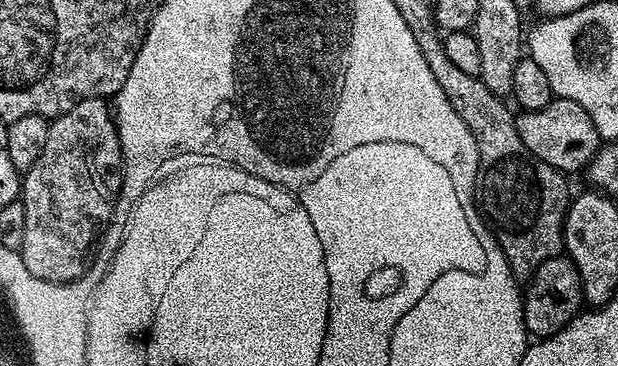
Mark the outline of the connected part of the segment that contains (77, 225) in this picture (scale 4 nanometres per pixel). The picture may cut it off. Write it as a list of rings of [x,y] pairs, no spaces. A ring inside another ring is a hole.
[[[104,98],[82,99],[77,106],[70,108],[60,117],[52,120],[49,124],[49,139],[45,139],[45,147],[33,167],[26,170],[21,177],[21,202],[25,213],[25,239],[21,248],[25,267],[29,267],[32,275],[37,279],[45,279],[49,283],[65,283],[77,279],[87,269],[89,262],[97,248],[97,242],[102,238],[107,224],[115,213],[115,204],[121,191],[123,182],[123,156],[121,155],[121,139],[119,138],[119,127],[115,123],[115,115],[112,106]]]

